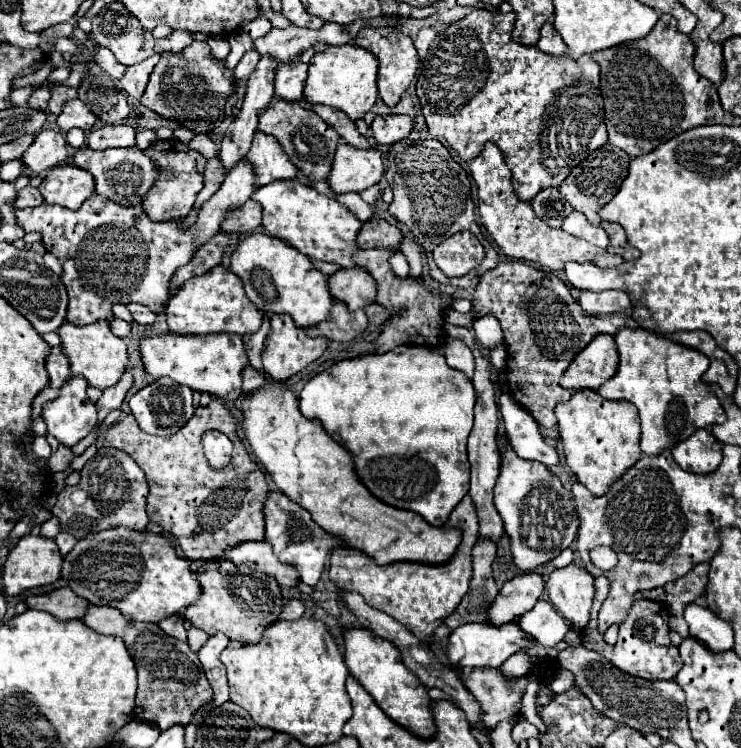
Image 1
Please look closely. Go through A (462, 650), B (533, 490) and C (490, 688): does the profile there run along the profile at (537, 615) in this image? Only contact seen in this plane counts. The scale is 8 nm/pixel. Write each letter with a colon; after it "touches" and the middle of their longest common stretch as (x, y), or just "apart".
A: touches (536, 640)
B: apart
C: apart

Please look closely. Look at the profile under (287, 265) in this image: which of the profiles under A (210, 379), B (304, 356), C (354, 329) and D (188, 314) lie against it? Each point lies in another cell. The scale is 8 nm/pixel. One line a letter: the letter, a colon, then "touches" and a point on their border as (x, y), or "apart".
A: apart
B: touches (291, 319)
C: touches (324, 319)
D: touches (245, 291)

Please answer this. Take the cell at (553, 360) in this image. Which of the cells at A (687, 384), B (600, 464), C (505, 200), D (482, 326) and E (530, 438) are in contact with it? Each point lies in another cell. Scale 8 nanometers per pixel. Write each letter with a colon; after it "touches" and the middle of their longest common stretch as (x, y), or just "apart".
A: touches (627, 327)
B: touches (560, 403)
C: touches (526, 262)
D: touches (496, 318)
E: touches (524, 409)

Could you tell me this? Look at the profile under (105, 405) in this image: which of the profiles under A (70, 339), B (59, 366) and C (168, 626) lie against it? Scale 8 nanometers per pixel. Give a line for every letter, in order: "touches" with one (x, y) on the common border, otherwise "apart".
A: touches (116, 381)
B: apart
C: apart

